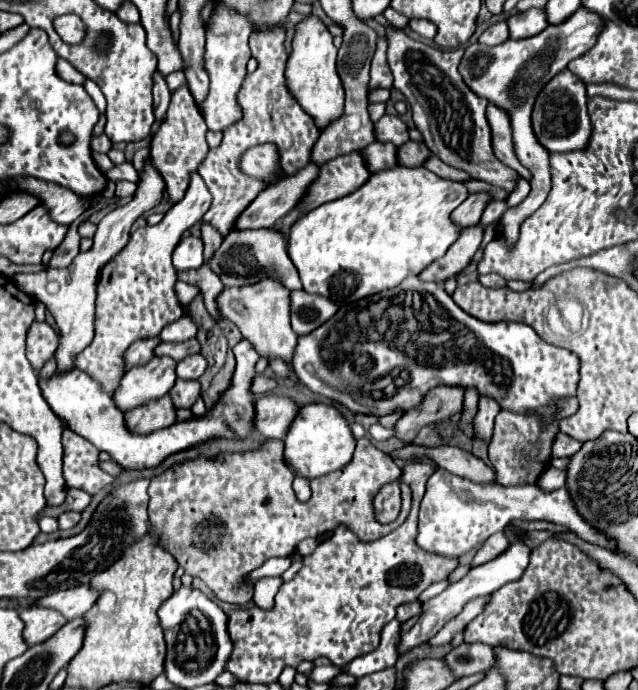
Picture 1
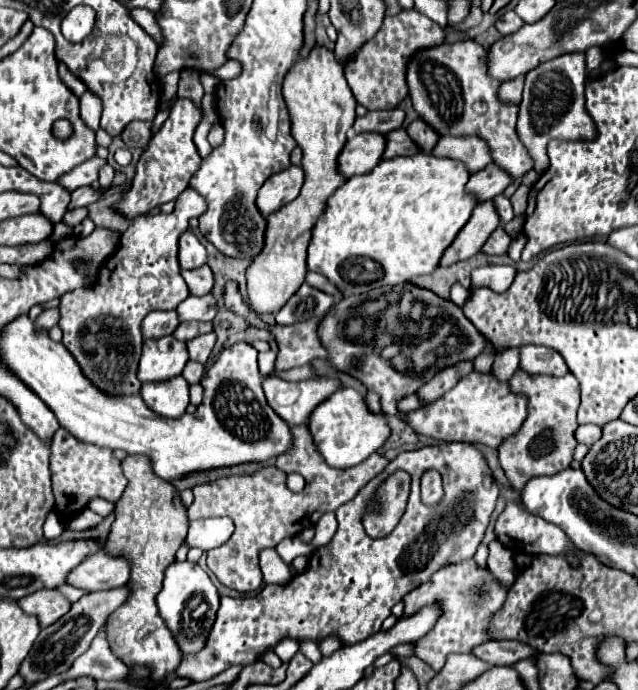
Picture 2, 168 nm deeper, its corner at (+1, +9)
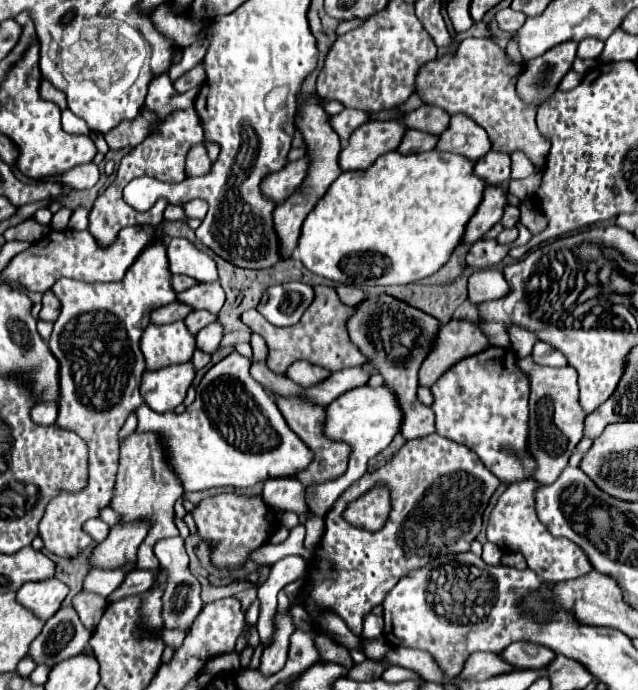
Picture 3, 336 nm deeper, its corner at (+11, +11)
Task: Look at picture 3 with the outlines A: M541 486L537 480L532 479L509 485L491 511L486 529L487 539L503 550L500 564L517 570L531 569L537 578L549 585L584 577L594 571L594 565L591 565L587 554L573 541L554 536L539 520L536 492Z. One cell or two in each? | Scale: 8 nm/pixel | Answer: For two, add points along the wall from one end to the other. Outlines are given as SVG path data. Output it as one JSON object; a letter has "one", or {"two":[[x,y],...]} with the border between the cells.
{"A":{"two":[[503,551],[518,552],[524,559],[527,567]]}}

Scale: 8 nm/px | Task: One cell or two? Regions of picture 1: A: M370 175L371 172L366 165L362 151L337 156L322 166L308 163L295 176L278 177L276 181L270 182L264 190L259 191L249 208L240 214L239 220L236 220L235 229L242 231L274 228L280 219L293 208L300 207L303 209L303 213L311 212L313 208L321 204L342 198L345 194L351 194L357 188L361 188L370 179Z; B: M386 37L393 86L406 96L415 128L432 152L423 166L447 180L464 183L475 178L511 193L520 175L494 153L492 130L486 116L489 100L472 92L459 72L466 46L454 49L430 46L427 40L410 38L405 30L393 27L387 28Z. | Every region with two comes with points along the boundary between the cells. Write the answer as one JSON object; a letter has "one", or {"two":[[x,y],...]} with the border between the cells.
{"A":{"two":[[319,166],[317,178],[298,202],[299,206]]},"B":{"two":[[432,155],[435,154],[446,163],[463,168],[473,177]]}}

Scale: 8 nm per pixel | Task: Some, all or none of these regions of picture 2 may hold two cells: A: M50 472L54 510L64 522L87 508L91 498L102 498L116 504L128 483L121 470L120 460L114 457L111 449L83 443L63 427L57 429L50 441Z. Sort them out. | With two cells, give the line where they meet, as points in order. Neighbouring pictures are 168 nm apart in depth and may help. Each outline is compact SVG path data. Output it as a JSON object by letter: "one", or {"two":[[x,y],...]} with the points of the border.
{"A":"one"}

